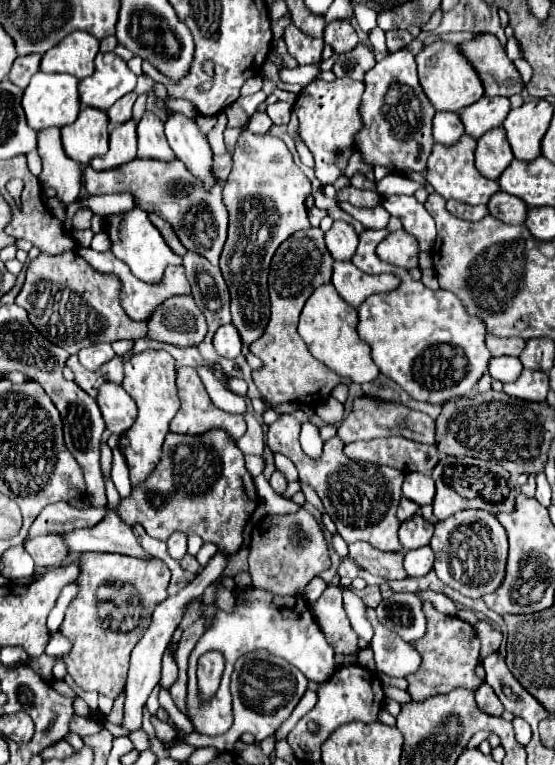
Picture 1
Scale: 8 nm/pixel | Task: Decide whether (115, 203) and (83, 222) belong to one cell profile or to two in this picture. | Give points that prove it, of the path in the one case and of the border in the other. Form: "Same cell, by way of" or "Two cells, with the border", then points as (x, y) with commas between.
Two cells, with the border (75, 230), (73, 227), (73, 218), (76, 212), (80, 210), (80, 208), (90, 208), (90, 210), (92, 210), (92, 212), (94, 212), (95, 215)

